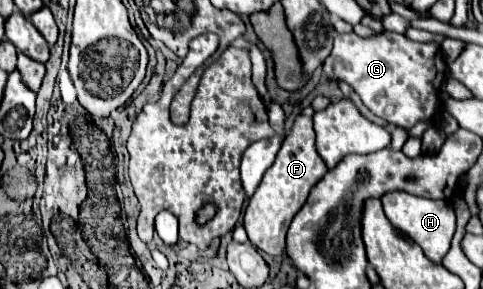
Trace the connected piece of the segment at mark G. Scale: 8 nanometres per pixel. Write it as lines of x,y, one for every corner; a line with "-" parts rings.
384,31
380,35
372,37
360,37
356,33
342,33
336,35
334,39
334,49
324,61
324,73
336,81
342,79
352,89
360,95
362,103
378,117
390,121
392,125
402,125
402,127
414,127
418,121
430,121
436,123
438,117
438,107
440,107
440,97
438,91
444,83
446,75
446,61
442,57
442,49
438,43
418,43
408,39
406,35

